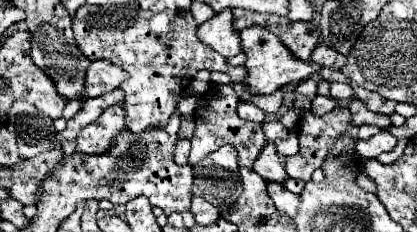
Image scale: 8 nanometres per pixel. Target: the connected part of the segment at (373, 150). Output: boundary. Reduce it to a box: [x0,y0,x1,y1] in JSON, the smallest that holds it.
[354,130,396,160]

